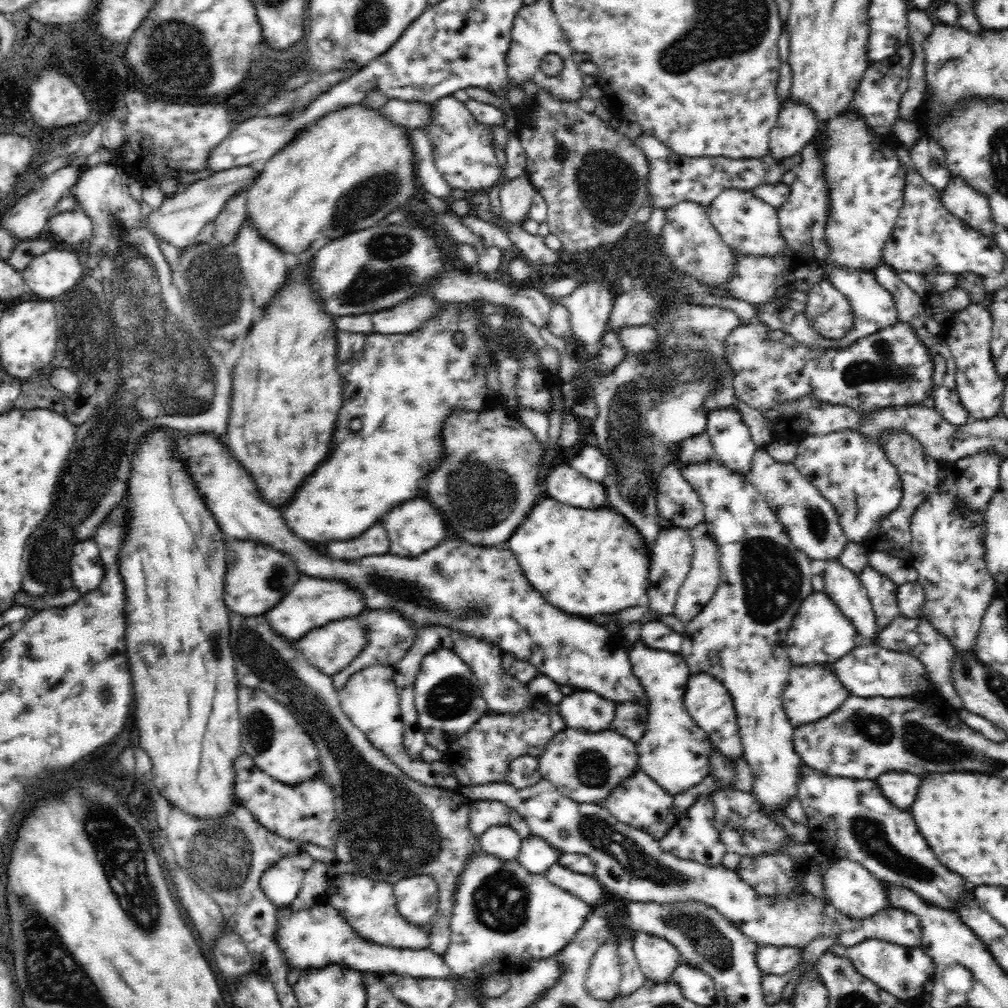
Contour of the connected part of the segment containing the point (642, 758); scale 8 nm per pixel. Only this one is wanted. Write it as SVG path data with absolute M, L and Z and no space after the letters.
M642 639L634 641L625 649L632 663L633 673L640 679L650 698L646 732L644 738L636 744L638 770L647 774L674 797L698 786L706 778L709 774L709 752L714 747L707 733L686 712L683 703L685 684L692 674L679 653L652 649Z

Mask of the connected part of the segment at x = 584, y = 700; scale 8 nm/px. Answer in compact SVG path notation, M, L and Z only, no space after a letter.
M576 690L561 700L560 713L564 716L567 728L594 734L612 729L616 703L589 691Z

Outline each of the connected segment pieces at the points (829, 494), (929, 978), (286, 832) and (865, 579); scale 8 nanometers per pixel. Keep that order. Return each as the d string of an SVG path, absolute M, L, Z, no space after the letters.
M859 430L810 435L799 443L798 455L792 463L801 476L831 502L847 539L863 544L879 520L900 504L903 489L896 467L880 446Z
M871 939L848 947L845 958L852 963L852 967L860 975L902 1000L912 997L919 998L925 992L931 992L937 980L935 963L921 946L908 948L895 943Z
M246 753L236 758L234 773L234 796L266 830L300 846L313 844L320 848L335 850L340 836L340 825L336 819L334 806L335 796L331 785L320 776L298 786L288 786L276 782L270 775L262 772Z
M872 567L863 568L858 578L862 581L872 601L878 625L884 628L901 614L897 597L898 585L890 577L875 572Z

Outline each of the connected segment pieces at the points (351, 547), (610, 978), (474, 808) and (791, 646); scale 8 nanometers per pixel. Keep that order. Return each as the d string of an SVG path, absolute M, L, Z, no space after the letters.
M381 521L372 523L358 538L326 542L326 554L332 560L358 561L370 556L391 554L391 543Z
M609 941L600 946L592 958L585 981L586 989L590 996L609 1002L620 992L622 978L617 944L614 941Z
M471 800L469 808L468 828L474 838L491 826L508 825L507 806L495 800Z
M814 592L802 602L787 636L788 655L795 665L834 662L857 647L856 629L825 592Z

